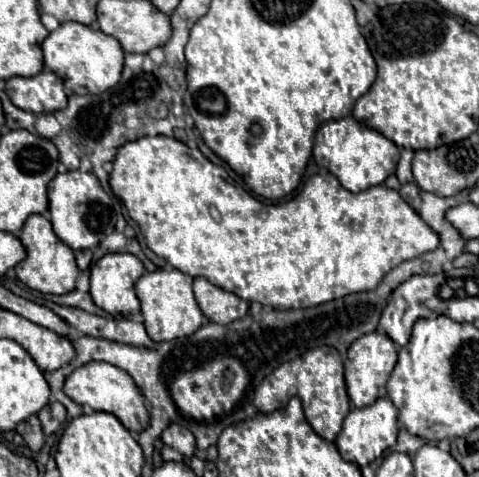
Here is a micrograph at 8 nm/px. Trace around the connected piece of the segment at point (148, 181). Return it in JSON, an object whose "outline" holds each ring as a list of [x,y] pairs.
{"outline":[[[157,135],[157,137],[141,137],[137,141],[125,143],[119,149],[113,165],[115,167],[113,167],[111,179],[109,179],[111,189],[123,201],[123,205],[127,207],[127,213],[129,213],[131,221],[143,233],[145,247],[157,257],[153,261],[159,267],[171,265],[171,267],[175,267],[175,269],[179,269],[183,273],[189,273],[193,277],[205,277],[213,285],[217,285],[217,287],[221,287],[225,291],[231,291],[231,293],[239,295],[245,301],[259,301],[261,305],[271,305],[273,309],[279,309],[279,311],[317,307],[321,303],[327,303],[327,301],[333,301],[333,299],[341,299],[341,297],[351,295],[351,293],[371,291],[381,283],[383,275],[389,273],[393,267],[397,267],[399,263],[403,263],[407,259],[415,259],[415,257],[419,257],[419,255],[423,255],[427,251],[433,251],[439,245],[437,233],[433,233],[433,229],[429,229],[429,225],[425,225],[425,221],[419,217],[419,213],[413,211],[411,205],[397,191],[393,191],[393,189],[389,189],[385,185],[375,185],[375,187],[369,187],[369,189],[365,189],[361,193],[351,193],[345,187],[341,187],[341,183],[337,181],[335,175],[317,173],[317,175],[307,179],[297,197],[287,199],[287,201],[281,203],[269,203],[267,205],[263,201],[257,201],[243,187],[231,185],[227,181],[227,177],[229,177],[227,171],[223,167],[219,167],[219,165],[213,165],[199,149],[189,149],[185,143],[181,143],[177,139],[171,139],[171,137],[161,137],[161,135]]]}

